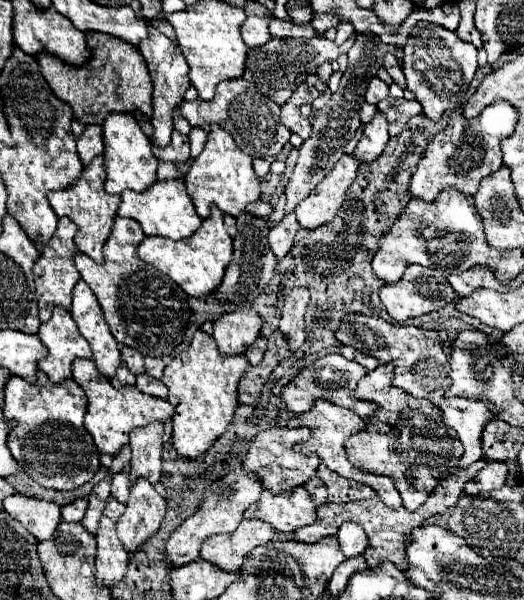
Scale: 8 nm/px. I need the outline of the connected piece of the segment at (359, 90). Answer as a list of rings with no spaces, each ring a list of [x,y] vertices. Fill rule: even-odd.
[[[358,33],[356,35],[356,43],[348,51],[348,69],[342,73],[338,91],[332,93],[332,99],[326,103],[326,107],[320,109],[318,115],[312,119],[310,139],[306,139],[300,145],[298,163],[296,163],[294,173],[286,185],[286,197],[288,197],[286,211],[292,211],[298,205],[298,201],[308,197],[312,193],[312,189],[324,179],[324,175],[342,157],[346,143],[352,139],[354,131],[360,125],[360,109],[364,103],[366,85],[372,77],[376,77],[376,71],[382,65],[384,55],[386,55],[386,43],[382,43],[382,39],[378,35],[374,35],[374,33]]]

